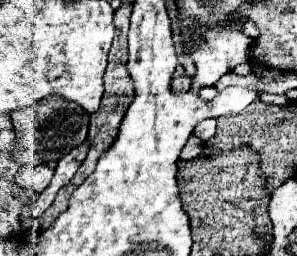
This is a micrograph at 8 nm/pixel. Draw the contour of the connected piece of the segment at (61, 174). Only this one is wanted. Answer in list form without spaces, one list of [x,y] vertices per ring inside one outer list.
[[[82,143],[82,145],[78,145],[76,149],[72,149],[68,155],[64,155],[64,159],[58,161],[54,179],[52,179],[52,183],[50,183],[50,185],[54,185],[54,193],[74,177],[78,165],[80,165],[80,163],[84,161],[84,157],[86,157],[86,151],[88,151],[88,143]]]

